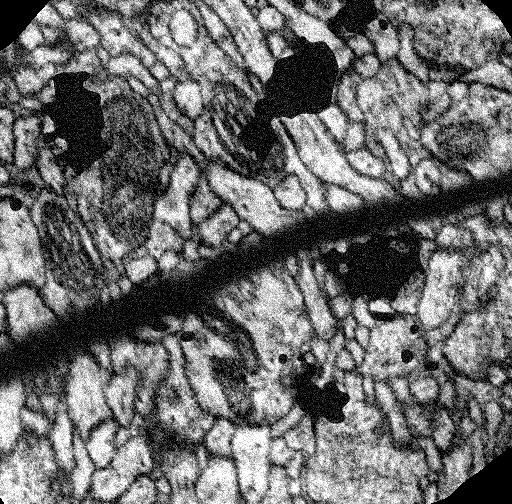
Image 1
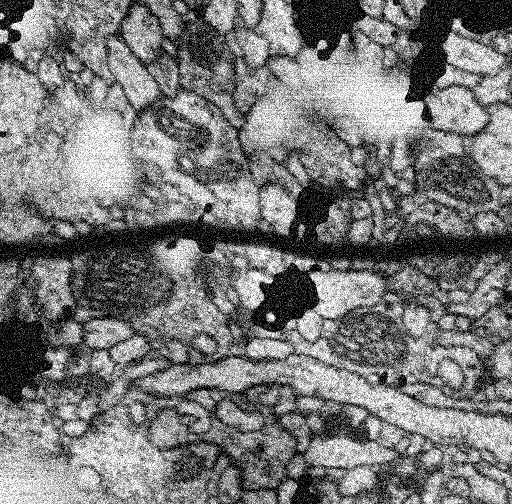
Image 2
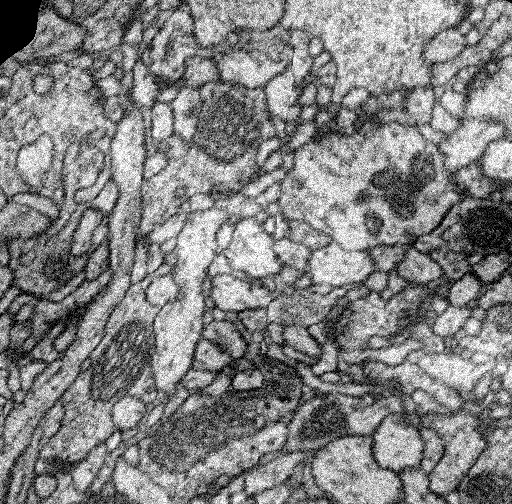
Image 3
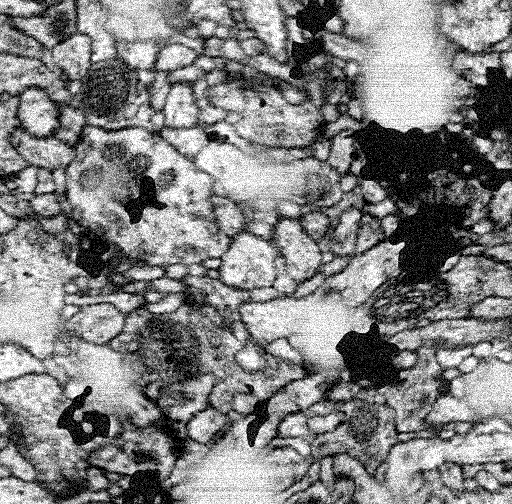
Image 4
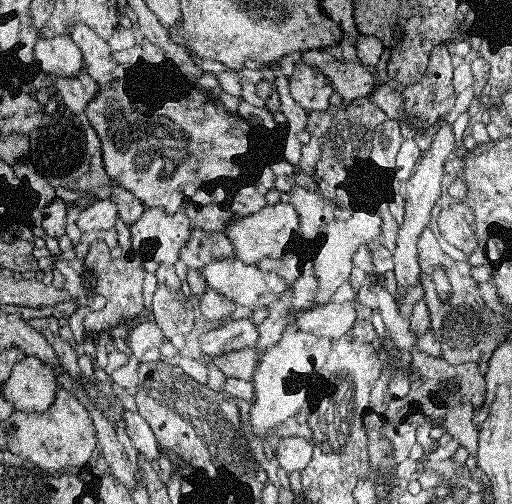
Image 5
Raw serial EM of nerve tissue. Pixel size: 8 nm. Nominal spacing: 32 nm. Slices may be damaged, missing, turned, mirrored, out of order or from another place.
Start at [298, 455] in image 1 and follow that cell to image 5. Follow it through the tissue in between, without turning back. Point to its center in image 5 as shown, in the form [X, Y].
[121, 38]

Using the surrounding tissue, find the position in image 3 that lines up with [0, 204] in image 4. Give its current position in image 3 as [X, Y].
[448, 63]

